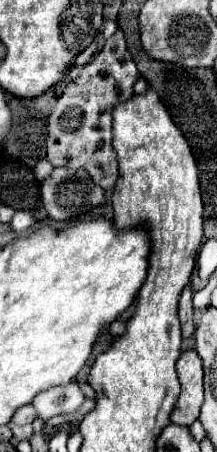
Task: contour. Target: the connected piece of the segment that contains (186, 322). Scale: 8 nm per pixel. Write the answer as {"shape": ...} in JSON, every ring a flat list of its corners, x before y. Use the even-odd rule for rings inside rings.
{"shape":[[187,284,181,292,179,298,179,320,183,324,183,328,187,330,187,338,193,336,195,332,195,324,193,324,193,288,191,284]]}

